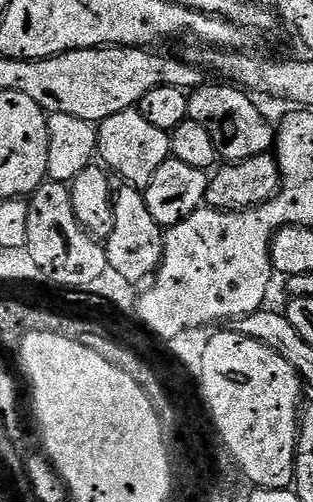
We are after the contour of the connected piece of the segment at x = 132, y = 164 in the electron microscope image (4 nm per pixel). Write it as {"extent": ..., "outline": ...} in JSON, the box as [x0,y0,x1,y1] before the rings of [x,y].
{"extent":[96,109,172,191],"outline":[[[141,109],[116,112],[116,116],[108,116],[103,122],[97,123],[96,129],[98,132],[97,157],[101,165],[111,175],[122,178],[129,186],[135,186],[140,191],[145,191],[152,176],[156,176],[156,168],[160,168],[164,160],[172,157],[169,133],[156,128],[152,120],[144,117]]]}

